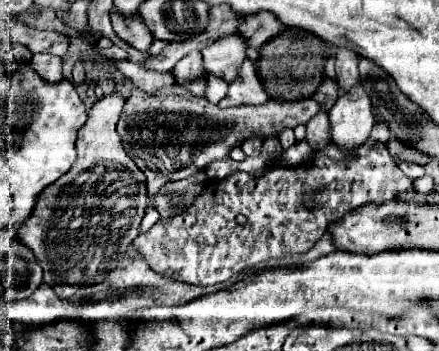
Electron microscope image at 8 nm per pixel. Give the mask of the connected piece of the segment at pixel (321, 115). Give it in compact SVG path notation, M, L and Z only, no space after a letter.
M318 112L316 116L312 116L306 122L306 140L312 146L312 150L324 150L330 142L328 142L328 116L326 112Z

